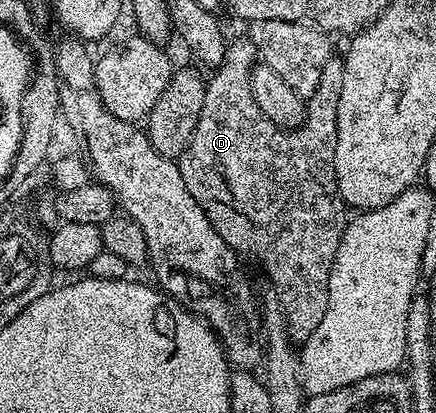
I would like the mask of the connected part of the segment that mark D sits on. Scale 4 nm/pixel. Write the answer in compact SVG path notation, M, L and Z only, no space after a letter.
M239 38L236 42L234 39L228 45L225 60L212 73L215 75L206 79L204 104L201 107L200 119L197 120L196 130L193 132L188 146L183 154L177 158L177 161L181 172L181 180L185 180L185 188L189 190L189 196L203 209L205 216L209 216L209 220L215 231L221 236L221 240L225 240L225 244L229 244L232 250L236 252L248 250L259 261L260 268L267 273L267 278L271 281L272 288L275 289L276 295L274 294L274 297L278 301L279 309L283 311L283 316L287 319L287 333L291 335L296 343L302 344L315 331L317 324L321 324L321 320L325 317L325 308L329 308L329 276L335 263L337 248L341 244L341 236L345 225L345 217L343 218L345 203L339 195L337 180L335 179L335 149L337 148L338 136L337 104L341 104L343 58L332 56L325 64L325 68L321 68L321 84L317 84L317 92L313 92L313 96L306 99L303 120L294 128L273 124L273 120L269 120L265 116L265 112L261 112L261 108L257 108L251 91L251 68L256 58L257 46L252 39L251 42L247 38Z

